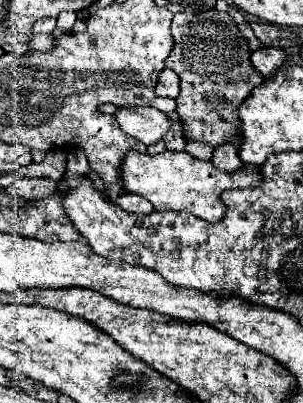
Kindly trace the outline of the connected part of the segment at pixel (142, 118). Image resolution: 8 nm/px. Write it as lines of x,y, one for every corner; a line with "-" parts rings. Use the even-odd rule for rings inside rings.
118,107
114,117
122,133
142,141
144,145
158,143
170,129
168,117
154,107

